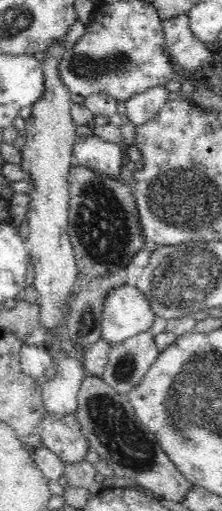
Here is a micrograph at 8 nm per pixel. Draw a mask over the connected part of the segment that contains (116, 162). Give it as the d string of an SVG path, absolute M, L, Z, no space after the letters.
M81 135L73 146L73 165L80 165L109 176L118 178L122 168L122 148L118 143L106 142L96 135Z

